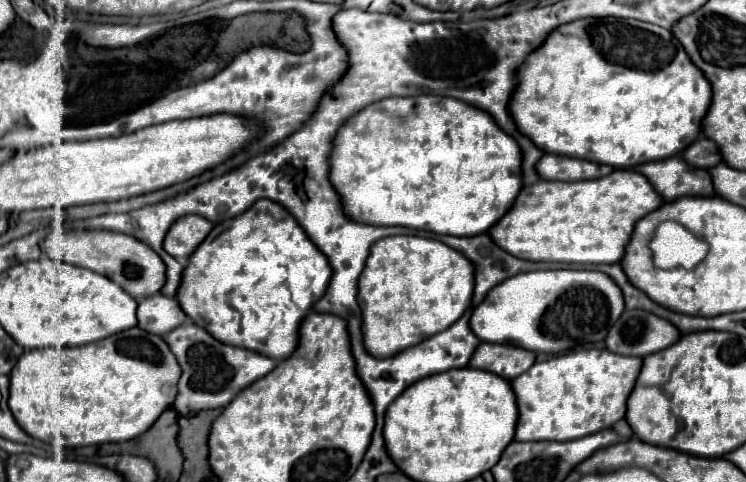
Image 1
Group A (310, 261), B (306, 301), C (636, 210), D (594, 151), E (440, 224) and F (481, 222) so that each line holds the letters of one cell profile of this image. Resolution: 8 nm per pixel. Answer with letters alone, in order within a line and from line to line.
A B
C
D
E F

